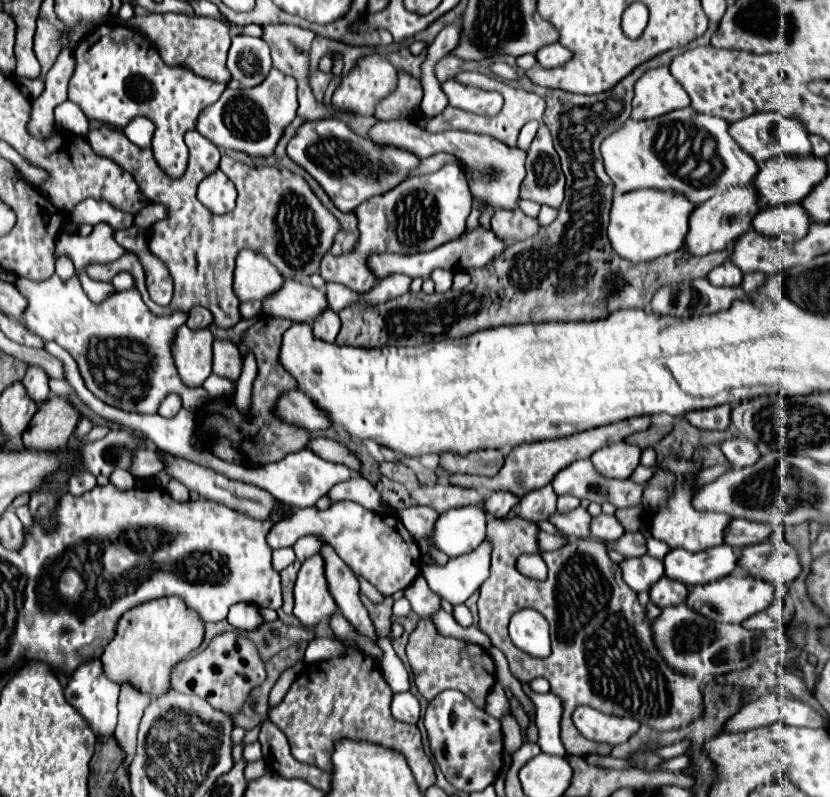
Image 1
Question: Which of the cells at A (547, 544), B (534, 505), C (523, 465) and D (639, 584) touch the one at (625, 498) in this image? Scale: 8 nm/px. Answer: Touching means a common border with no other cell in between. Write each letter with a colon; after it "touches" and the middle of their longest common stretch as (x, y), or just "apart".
A: apart
B: touches (554, 489)
C: touches (567, 466)
D: apart

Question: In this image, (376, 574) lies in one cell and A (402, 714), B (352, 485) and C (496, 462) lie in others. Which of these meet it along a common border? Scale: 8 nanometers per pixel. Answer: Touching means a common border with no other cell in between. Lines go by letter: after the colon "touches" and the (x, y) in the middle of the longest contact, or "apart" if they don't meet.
A: apart
B: touches (360, 505)
C: apart

